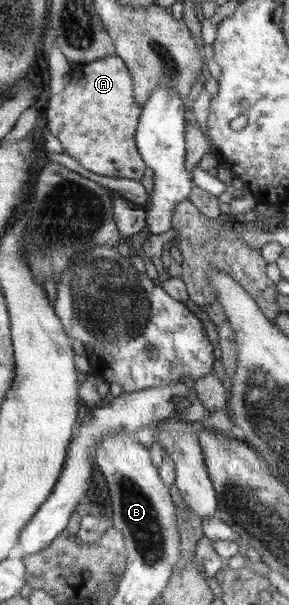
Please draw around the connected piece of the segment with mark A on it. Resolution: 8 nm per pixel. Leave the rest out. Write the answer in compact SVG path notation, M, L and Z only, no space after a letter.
M109 56L90 64L76 64L72 67L69 83L59 94L49 95L45 120L47 129L59 140L64 154L70 154L87 170L111 176L111 178L129 178L141 180L147 164L136 147L136 129L139 127L140 114L143 110L135 99L135 81L129 68L120 57Z

